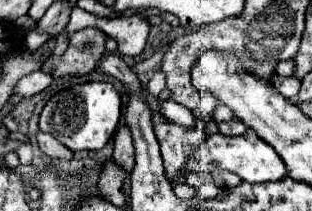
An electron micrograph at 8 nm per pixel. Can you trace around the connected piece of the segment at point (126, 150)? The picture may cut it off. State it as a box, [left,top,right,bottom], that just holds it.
[114,126,134,172]

